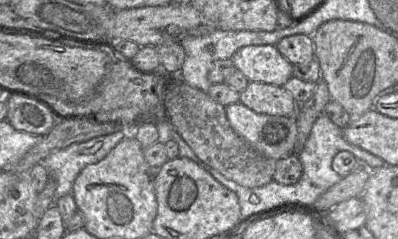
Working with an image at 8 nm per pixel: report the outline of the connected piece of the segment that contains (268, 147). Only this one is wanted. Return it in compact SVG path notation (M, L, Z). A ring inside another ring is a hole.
M239 102L226 106L225 112L235 133L262 156L278 161L294 154L295 117L259 114Z

